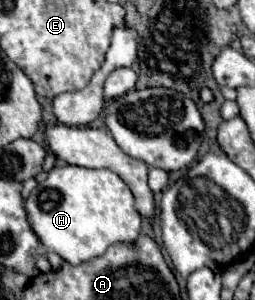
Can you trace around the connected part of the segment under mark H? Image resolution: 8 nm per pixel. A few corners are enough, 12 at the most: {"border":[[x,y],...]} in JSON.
{"border":[[54,166],[26,200],[70,264],[134,246],[142,216],[110,170]]}

